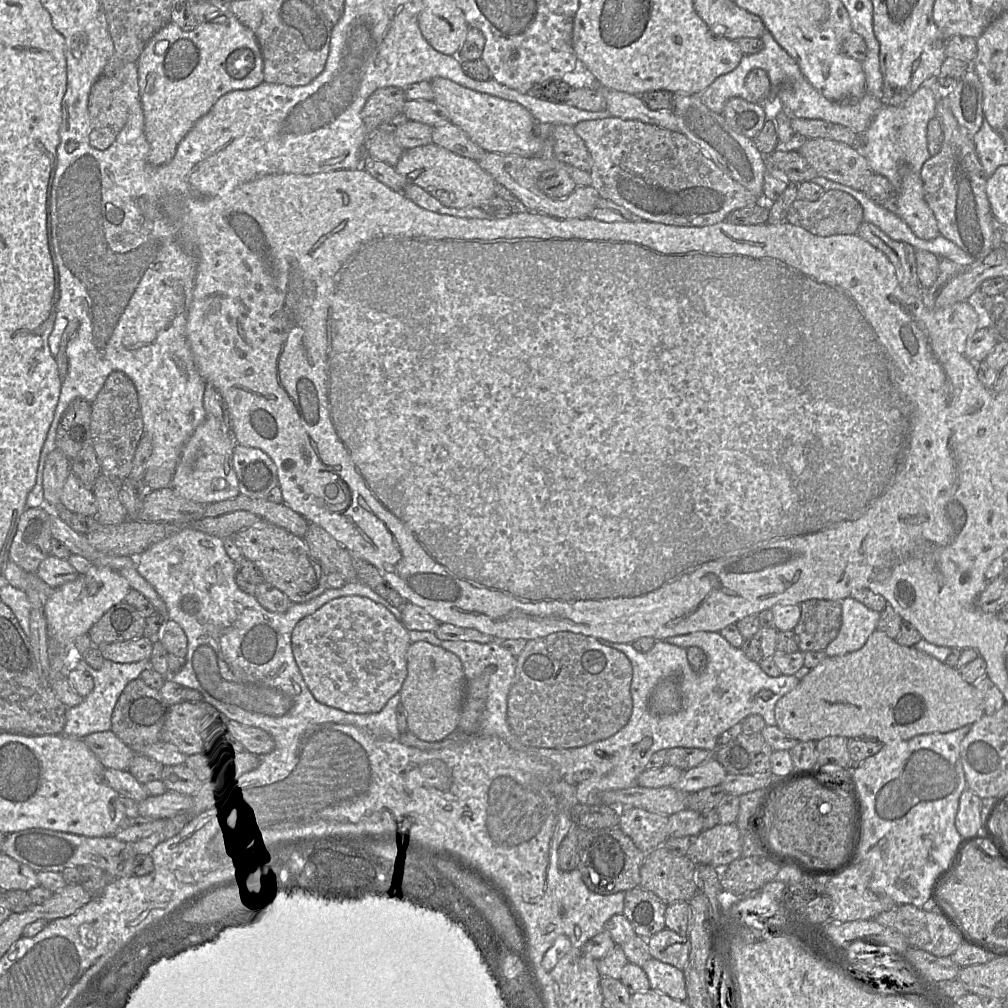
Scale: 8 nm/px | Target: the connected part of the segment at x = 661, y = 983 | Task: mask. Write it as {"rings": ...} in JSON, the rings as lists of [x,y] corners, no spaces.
{"rings":[[[651,957],[643,966],[650,988],[675,1000],[686,1001],[687,992],[683,970]]]}

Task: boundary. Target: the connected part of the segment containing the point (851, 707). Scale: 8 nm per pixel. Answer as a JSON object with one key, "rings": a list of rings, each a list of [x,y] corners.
{"rings":[[[879,629],[869,636],[861,649],[827,657],[813,669],[804,668],[795,675],[800,676],[800,682],[778,700],[775,718],[777,727],[799,742],[843,736],[848,739],[878,740],[886,744],[893,740],[909,740],[921,734],[951,732],[972,725],[984,716],[981,692],[962,678],[959,669],[914,646],[900,645]]]}

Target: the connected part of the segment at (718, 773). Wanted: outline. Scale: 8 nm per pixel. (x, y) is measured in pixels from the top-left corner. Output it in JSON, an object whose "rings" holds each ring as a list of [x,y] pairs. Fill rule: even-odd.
{"rings":[[[712,756],[702,764],[684,771],[681,779],[674,785],[685,793],[720,785],[728,773]]]}

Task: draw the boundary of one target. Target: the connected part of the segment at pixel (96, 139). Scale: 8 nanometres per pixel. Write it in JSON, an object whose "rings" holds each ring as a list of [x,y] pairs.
{"rings":[[[135,62],[124,64],[111,76],[101,75],[94,83],[88,102],[90,116],[89,143],[92,147],[105,150],[113,144],[123,129],[134,105],[140,104],[138,69]]]}

